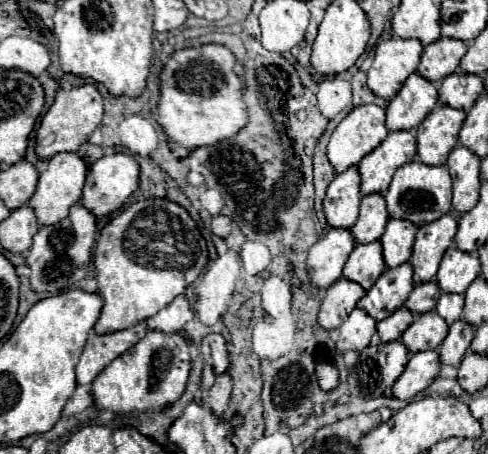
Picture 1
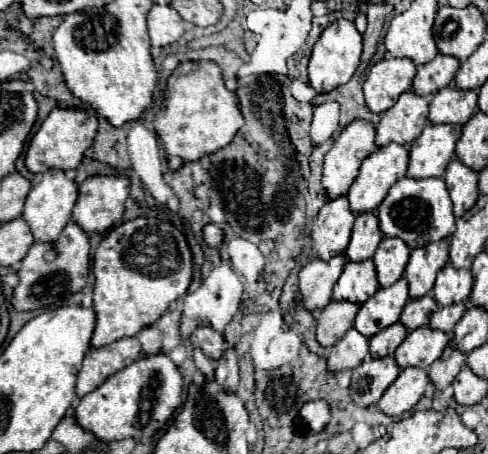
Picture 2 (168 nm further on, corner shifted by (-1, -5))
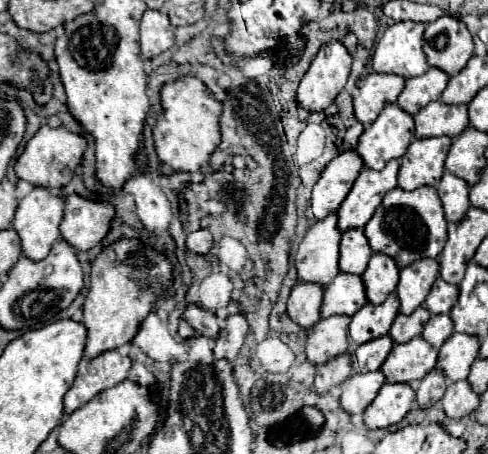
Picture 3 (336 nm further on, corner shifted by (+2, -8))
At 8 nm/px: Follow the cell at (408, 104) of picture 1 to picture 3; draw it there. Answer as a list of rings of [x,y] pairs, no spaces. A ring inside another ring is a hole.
[[[388,104],[376,122],[366,126],[356,152],[362,156],[366,168],[382,170],[388,160],[404,156],[412,138],[414,118],[408,112],[402,112],[398,104]]]

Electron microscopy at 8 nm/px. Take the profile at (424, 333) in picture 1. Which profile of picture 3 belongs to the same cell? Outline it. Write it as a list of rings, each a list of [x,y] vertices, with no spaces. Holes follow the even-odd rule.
[[[422,336],[412,338],[404,344],[394,344],[386,362],[382,364],[382,372],[386,382],[416,382],[422,380],[438,360],[438,350],[428,344]]]

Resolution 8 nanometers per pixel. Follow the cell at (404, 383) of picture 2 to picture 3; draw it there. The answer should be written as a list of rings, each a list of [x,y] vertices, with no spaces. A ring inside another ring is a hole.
[[[384,384],[374,402],[364,412],[368,428],[388,428],[398,424],[414,406],[414,388],[410,384]]]

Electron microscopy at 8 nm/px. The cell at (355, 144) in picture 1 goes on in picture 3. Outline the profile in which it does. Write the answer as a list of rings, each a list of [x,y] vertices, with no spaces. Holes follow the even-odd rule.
[[[356,150],[338,154],[332,162],[326,164],[322,170],[310,200],[310,214],[316,220],[326,218],[330,212],[336,212],[338,206],[348,196],[354,180],[362,170],[362,158]]]

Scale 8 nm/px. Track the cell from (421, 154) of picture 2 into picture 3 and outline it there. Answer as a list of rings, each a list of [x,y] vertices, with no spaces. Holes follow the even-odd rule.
[[[414,138],[408,146],[408,156],[402,156],[398,186],[404,190],[416,190],[420,186],[438,186],[444,176],[444,160],[450,150],[452,138]]]

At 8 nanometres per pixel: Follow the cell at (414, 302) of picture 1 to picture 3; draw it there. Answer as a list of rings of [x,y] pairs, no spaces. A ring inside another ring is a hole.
[[[416,308],[412,314],[398,314],[392,328],[390,328],[390,336],[394,338],[394,342],[402,344],[412,340],[414,336],[420,336],[424,330],[424,324],[428,322],[430,312],[426,308]]]

